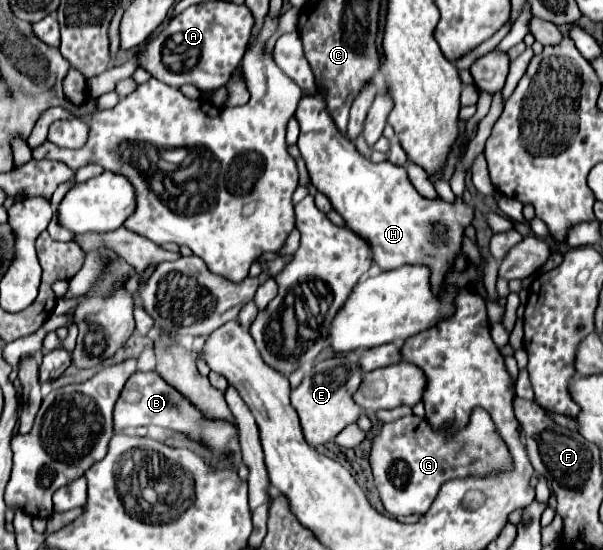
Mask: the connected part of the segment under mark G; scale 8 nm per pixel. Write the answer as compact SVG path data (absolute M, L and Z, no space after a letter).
M476 407L476 411L472 411L468 427L464 427L456 439L446 441L440 431L432 431L428 427L428 421L416 415L384 423L380 433L372 439L368 459L380 501L392 517L412 513L424 515L436 499L442 483L448 479L506 473L508 467L512 467L512 459L508 459L508 447L504 447L504 441L500 435L496 435L496 425L482 407Z

